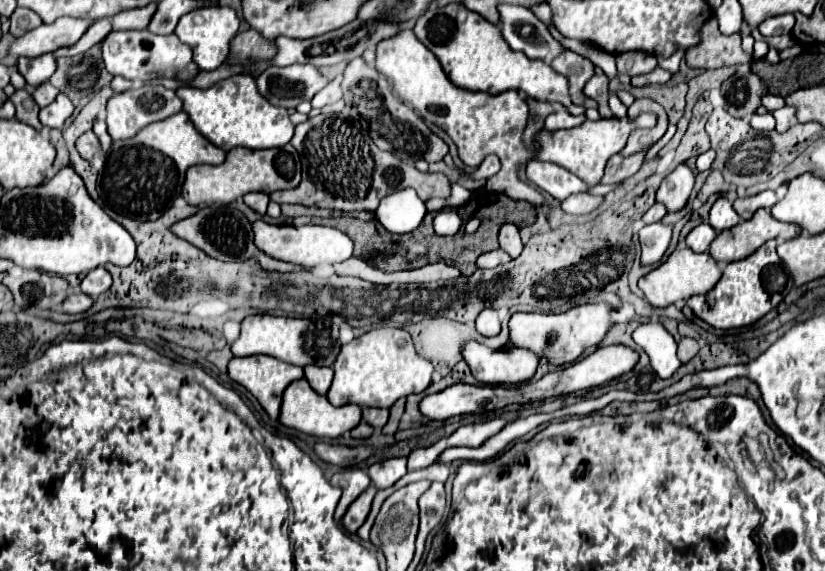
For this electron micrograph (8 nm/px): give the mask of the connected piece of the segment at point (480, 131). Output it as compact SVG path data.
M404 29L402 33L396 33L396 37L380 41L376 49L376 69L392 79L394 91L402 101L410 103L420 117L432 121L452 137L466 167L476 169L490 153L500 157L502 169L487 180L484 187L486 191L508 195L512 199L524 199L534 207L548 207L546 197L536 187L524 183L518 175L520 167L524 167L530 159L536 159L538 151L536 141L526 145L522 139L530 111L518 91L490 95L480 91L464 91L452 85L444 75L440 61L424 43L418 41L412 29Z

